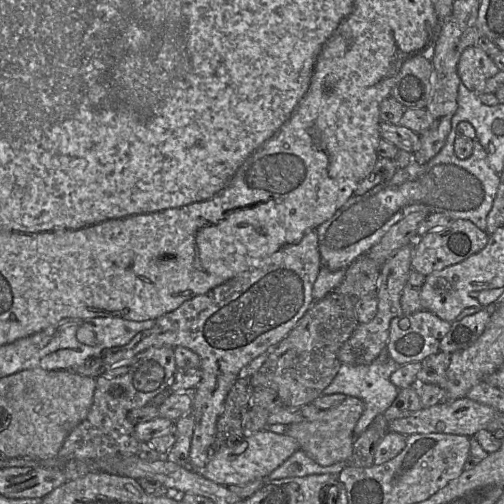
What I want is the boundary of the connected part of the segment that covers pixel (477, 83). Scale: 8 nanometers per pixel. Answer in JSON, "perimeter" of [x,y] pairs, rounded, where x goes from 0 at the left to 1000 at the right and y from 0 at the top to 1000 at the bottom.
{"perimeter":[[[937,89],[917,103],[907,141],[915,163],[933,181],[954,185],[952,179],[964,159],[982,151],[992,139],[966,105]]]}

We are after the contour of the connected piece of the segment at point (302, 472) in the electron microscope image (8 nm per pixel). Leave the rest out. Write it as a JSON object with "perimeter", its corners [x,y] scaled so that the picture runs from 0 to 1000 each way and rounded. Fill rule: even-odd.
{"perimeter":[[[591,891],[552,929],[540,935],[528,946],[528,952],[601,946],[619,940],[661,940],[671,944],[687,921],[690,919],[665,919],[655,925],[637,925],[611,907],[601,893]]]}

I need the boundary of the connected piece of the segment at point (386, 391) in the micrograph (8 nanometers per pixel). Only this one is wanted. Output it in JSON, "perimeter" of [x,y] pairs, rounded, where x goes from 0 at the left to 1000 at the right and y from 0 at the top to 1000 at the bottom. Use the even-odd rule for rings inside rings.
{"perimeter":[[[762,692],[744,714],[730,724],[696,726],[677,722],[659,758],[641,774],[639,784],[683,782],[687,788],[706,788],[720,796],[722,815],[702,847],[704,867],[720,859],[740,833],[780,800],[792,772],[774,756],[774,744],[790,730],[786,718]]]}

